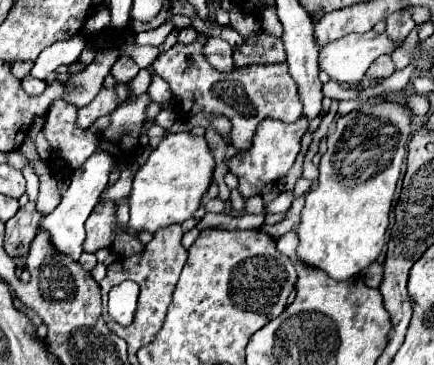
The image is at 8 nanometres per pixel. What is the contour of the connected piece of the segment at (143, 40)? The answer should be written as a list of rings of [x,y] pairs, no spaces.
[[[165,20],[159,28],[155,30],[149,30],[149,32],[139,32],[135,34],[135,44],[151,44],[151,46],[159,46],[163,44],[163,40],[169,36],[169,32],[175,28],[173,20]]]

